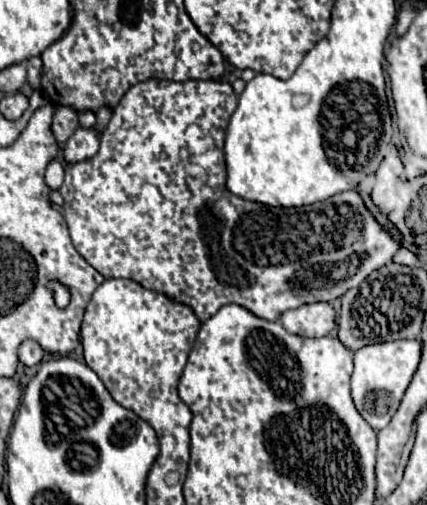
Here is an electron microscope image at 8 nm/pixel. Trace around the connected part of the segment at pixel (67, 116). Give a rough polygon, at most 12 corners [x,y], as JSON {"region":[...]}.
{"region":[[55,107],[53,135],[65,143],[79,127],[75,109]]}

